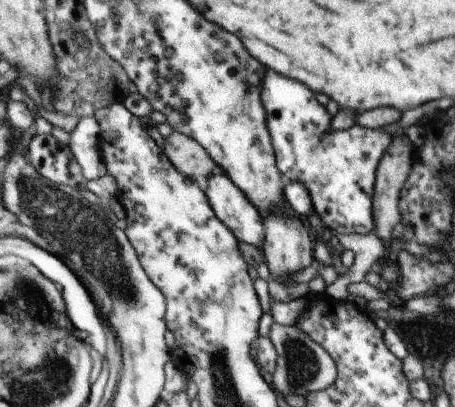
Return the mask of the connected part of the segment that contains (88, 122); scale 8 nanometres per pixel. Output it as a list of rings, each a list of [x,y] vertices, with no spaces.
[[[89,116],[79,119],[69,139],[69,146],[73,148],[72,154],[80,162],[87,181],[102,178],[109,173],[102,151],[99,148],[94,149],[101,142],[101,134],[98,118]]]

